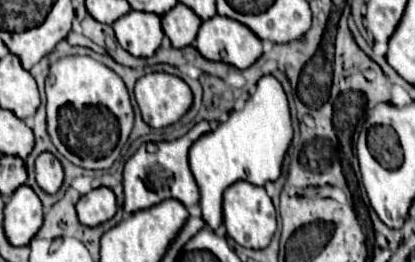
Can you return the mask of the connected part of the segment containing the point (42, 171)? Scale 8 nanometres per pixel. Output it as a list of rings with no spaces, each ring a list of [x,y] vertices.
[[[41,152],[35,160],[35,176],[45,192],[55,194],[63,184],[63,166],[51,152]]]

